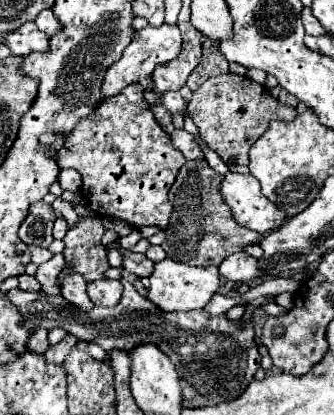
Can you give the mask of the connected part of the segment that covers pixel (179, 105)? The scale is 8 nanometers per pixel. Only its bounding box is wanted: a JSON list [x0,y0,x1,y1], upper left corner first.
[160,91,189,119]

